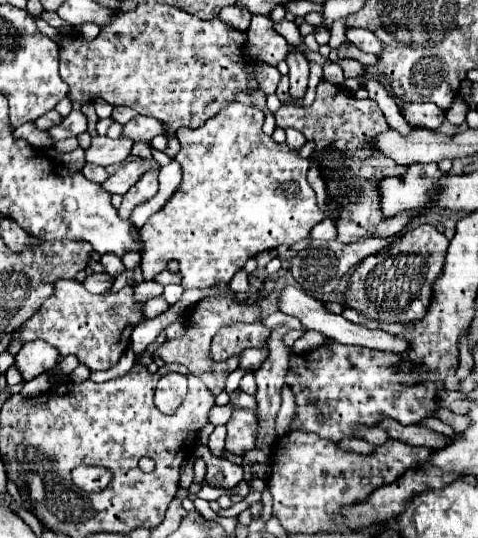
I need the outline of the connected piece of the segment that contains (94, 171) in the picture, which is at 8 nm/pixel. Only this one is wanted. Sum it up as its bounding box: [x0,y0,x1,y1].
[83,164,109,184]

